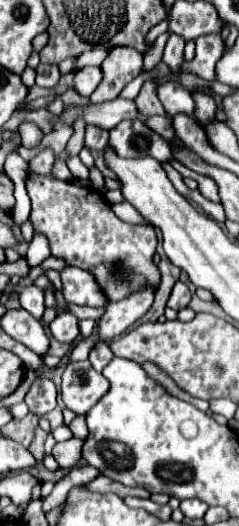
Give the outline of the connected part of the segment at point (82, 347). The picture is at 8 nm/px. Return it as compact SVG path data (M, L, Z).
M98 320L94 326L92 334L87 339L82 339L71 352L69 362L77 362L77 360L86 360L95 342L98 330Z

